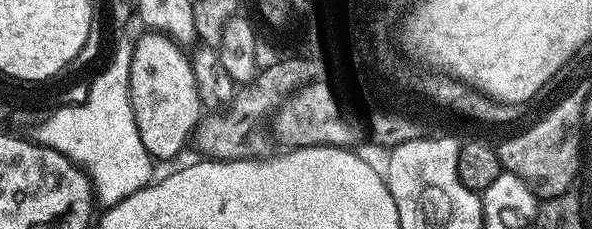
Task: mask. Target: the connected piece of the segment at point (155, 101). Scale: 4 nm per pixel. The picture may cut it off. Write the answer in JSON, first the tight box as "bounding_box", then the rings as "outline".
{"bounding_box":[128,30,202,161],"outline":[[[151,30],[143,33],[145,36],[135,37],[132,45],[132,57],[130,58],[130,78],[128,79],[128,89],[130,90],[130,102],[132,103],[132,109],[134,110],[134,122],[138,126],[138,134],[142,134],[142,146],[146,146],[148,153],[153,156],[157,161],[160,160],[172,160],[180,151],[184,148],[184,143],[187,142],[191,136],[197,131],[198,125],[202,120],[202,107],[199,98],[198,86],[195,84],[194,70],[192,69],[192,61],[186,55],[179,45],[173,43],[167,36],[162,36],[157,32]]]}

